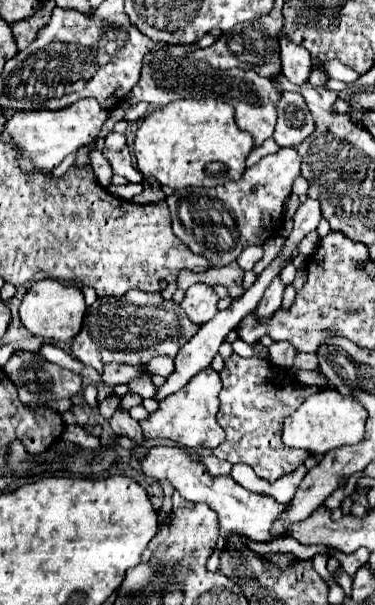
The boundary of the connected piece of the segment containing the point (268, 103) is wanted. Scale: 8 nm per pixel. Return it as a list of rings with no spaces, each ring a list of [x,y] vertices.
[[[211,34],[203,36],[201,40],[193,44],[167,44],[157,52],[145,54],[143,66],[141,66],[141,78],[133,86],[129,94],[129,102],[137,104],[141,100],[155,104],[155,106],[165,106],[169,102],[181,100],[181,98],[215,98],[215,100],[225,100],[235,108],[235,122],[241,130],[249,132],[253,136],[255,146],[265,142],[267,138],[273,136],[275,120],[277,120],[277,102],[281,92],[275,88],[273,80],[257,76],[255,72],[247,70],[217,70],[209,68],[205,60],[189,60],[187,52],[195,52],[197,48],[207,48],[211,46],[211,40],[215,40]]]

